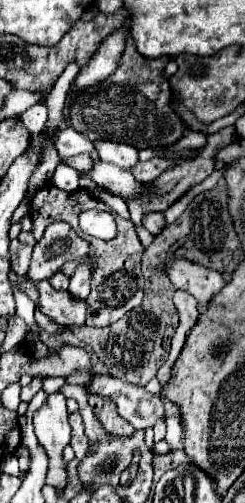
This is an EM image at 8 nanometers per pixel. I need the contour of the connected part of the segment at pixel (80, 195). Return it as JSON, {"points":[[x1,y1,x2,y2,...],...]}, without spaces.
{"points":[[44,185,42,189,38,189,34,193,34,197,30,201,30,211,28,211,28,215,32,219,32,235,34,235,34,239,40,239,42,233,44,233,44,229,50,223,54,223,54,221,66,221,66,223,70,223,74,227,76,233,80,233,80,229,78,229,78,213,84,211,84,209,90,209,90,207,106,209,104,203,98,201,98,199,94,199,86,189,76,189,76,191,68,193,68,191,58,189,56,185]]}

